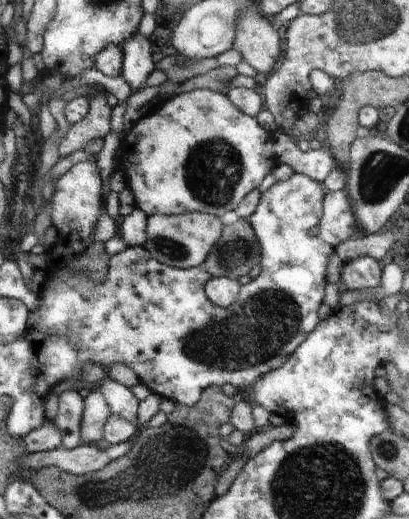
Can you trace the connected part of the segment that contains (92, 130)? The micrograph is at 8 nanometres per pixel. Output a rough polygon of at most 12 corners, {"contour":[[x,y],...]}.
{"contour":[[107,94],[91,100],[89,115],[68,131],[60,157],[84,150],[113,130]]}

